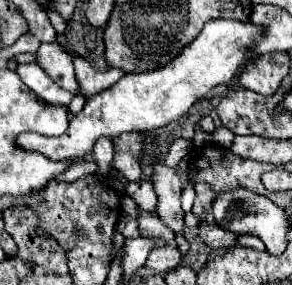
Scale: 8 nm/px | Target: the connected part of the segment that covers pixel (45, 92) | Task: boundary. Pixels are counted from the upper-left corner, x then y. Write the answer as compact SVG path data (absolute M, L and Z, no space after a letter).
M19 64L17 74L23 82L49 104L69 104L73 100L73 92L57 86L57 82L39 66L39 64Z

